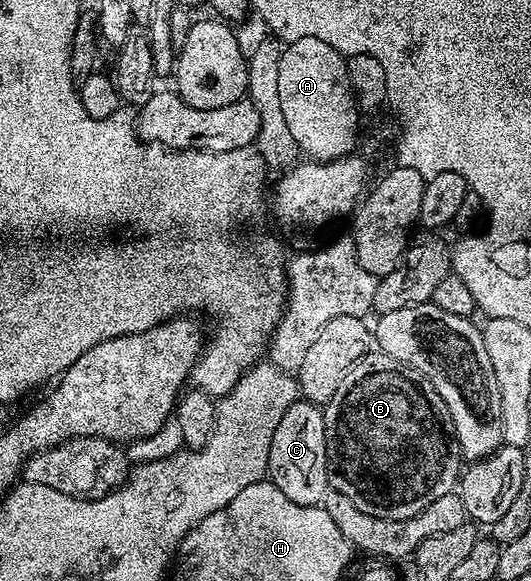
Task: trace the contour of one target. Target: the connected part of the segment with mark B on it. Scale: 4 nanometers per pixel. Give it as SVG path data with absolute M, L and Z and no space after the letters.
M362 364L355 366L353 377L324 406L330 489L348 496L348 500L352 500L360 512L368 512L368 516L408 520L428 508L432 500L451 493L459 485L464 459L458 451L452 416L429 382L415 380L398 368L370 370L366 374L364 367Z

